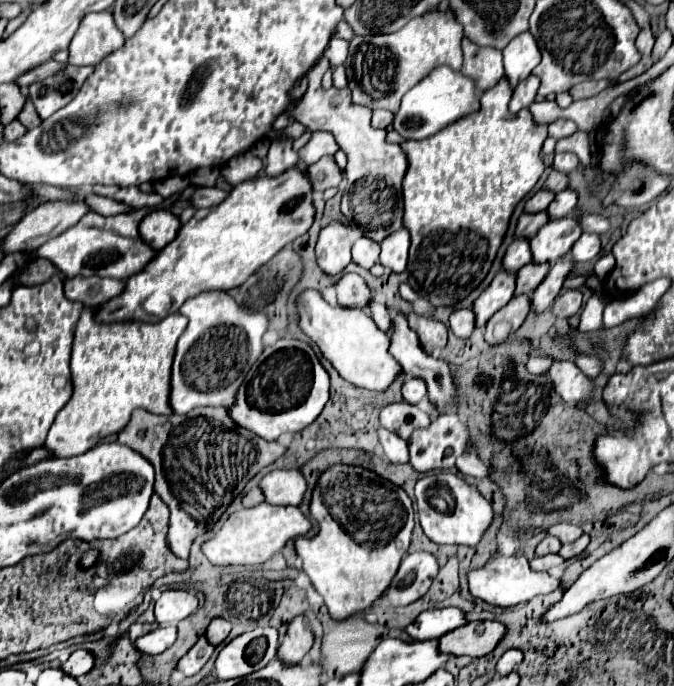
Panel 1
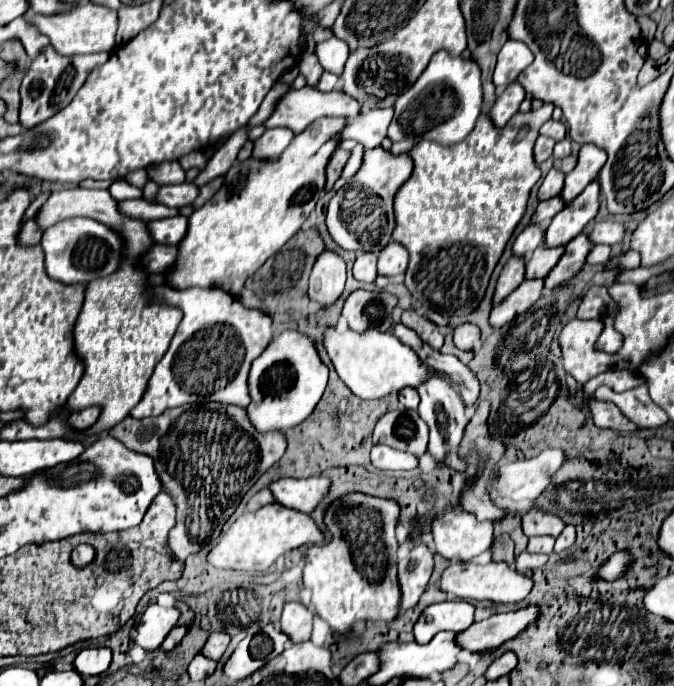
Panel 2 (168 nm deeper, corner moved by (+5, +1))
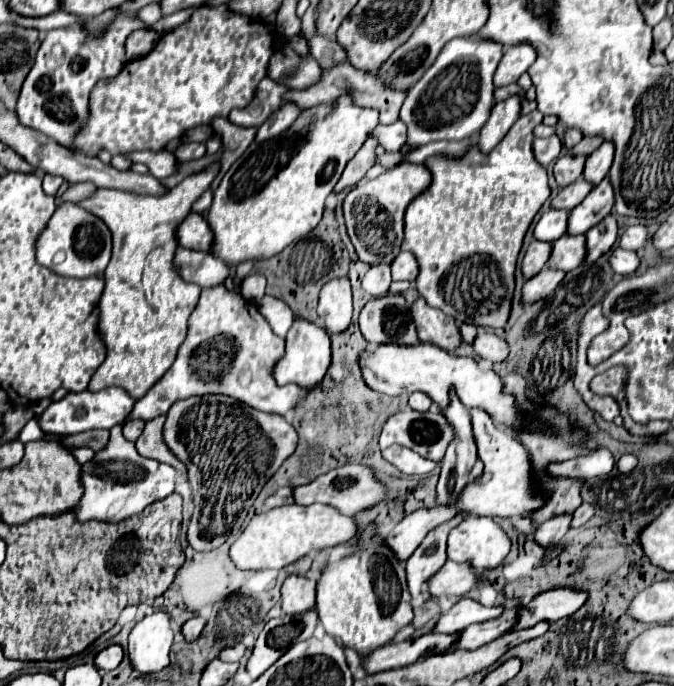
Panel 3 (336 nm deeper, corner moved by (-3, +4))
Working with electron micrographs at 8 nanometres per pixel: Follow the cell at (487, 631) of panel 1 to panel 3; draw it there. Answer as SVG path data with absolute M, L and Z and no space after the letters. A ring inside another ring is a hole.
M559 587L545 593L539 593L531 603L527 603L519 611L519 621L513 629L533 627L539 621L557 621L561 617L573 615L587 601L587 591L579 591L575 587Z

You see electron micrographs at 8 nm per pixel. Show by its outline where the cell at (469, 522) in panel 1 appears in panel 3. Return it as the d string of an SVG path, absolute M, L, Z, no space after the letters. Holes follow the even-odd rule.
M467 517L451 529L447 555L455 563L469 563L475 571L487 571L503 563L509 547L509 537L491 517Z

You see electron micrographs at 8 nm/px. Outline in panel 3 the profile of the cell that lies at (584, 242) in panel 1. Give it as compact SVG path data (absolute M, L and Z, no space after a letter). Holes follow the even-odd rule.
M613 249L611 253L611 259L609 259L611 267L615 273L619 275L629 275L629 273L635 273L637 267L639 267L639 257L635 251L627 251L627 249Z

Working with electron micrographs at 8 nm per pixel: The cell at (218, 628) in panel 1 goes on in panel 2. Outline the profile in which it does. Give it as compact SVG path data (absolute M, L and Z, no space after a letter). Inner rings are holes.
M213 632L213 634L207 638L207 642L205 642L205 646L203 646L201 652L203 652L207 658L219 660L219 658L223 656L229 640L231 640L229 634L225 634L225 632Z

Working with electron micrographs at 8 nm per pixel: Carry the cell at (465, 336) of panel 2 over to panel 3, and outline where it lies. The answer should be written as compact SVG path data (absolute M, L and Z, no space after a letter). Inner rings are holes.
M479 331L473 347L475 347L475 353L481 359L487 359L493 365L495 363L503 363L507 359L507 355L509 355L509 345L505 343L505 339L497 337L493 333L485 333L485 331Z

